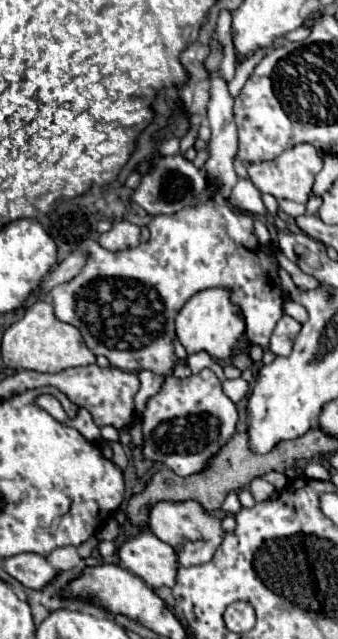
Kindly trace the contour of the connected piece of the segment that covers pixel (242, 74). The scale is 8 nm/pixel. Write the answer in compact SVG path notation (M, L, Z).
M259 48L251 58L247 58L247 60L243 60L243 62L239 62L239 64L237 64L237 74L235 74L233 82L229 84L229 92L231 92L233 96L237 96L237 94L241 92L241 88L245 86L247 78L251 76L253 68L261 62L261 58L265 56L265 52L267 52L267 48Z

